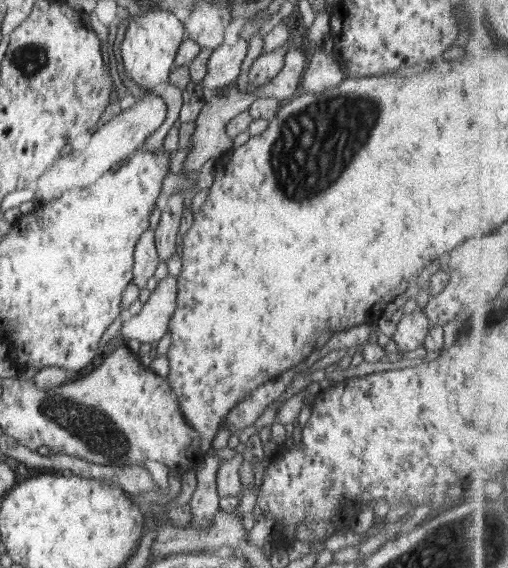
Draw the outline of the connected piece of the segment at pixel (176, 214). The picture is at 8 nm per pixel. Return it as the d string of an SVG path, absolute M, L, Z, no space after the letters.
M175 192L168 197L165 209L161 211L160 222L155 230L155 247L165 263L176 252L177 233L183 215L184 195Z

